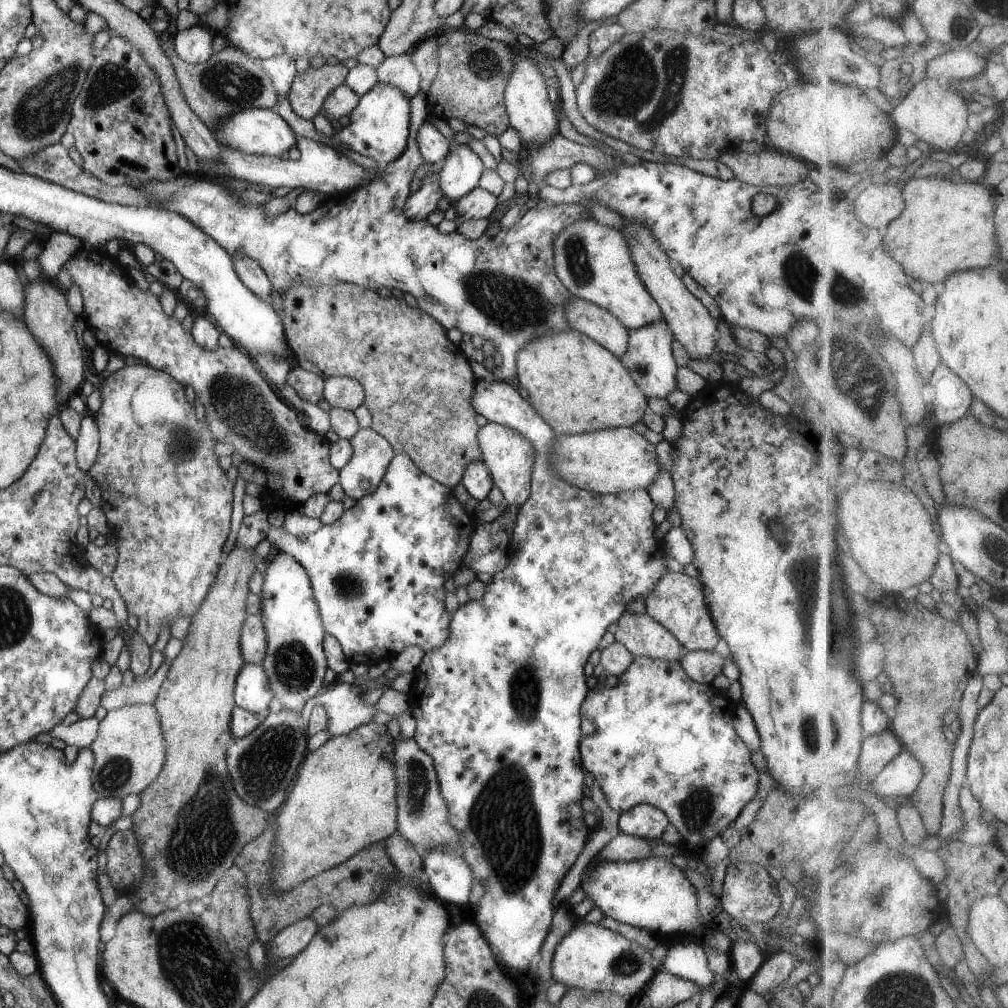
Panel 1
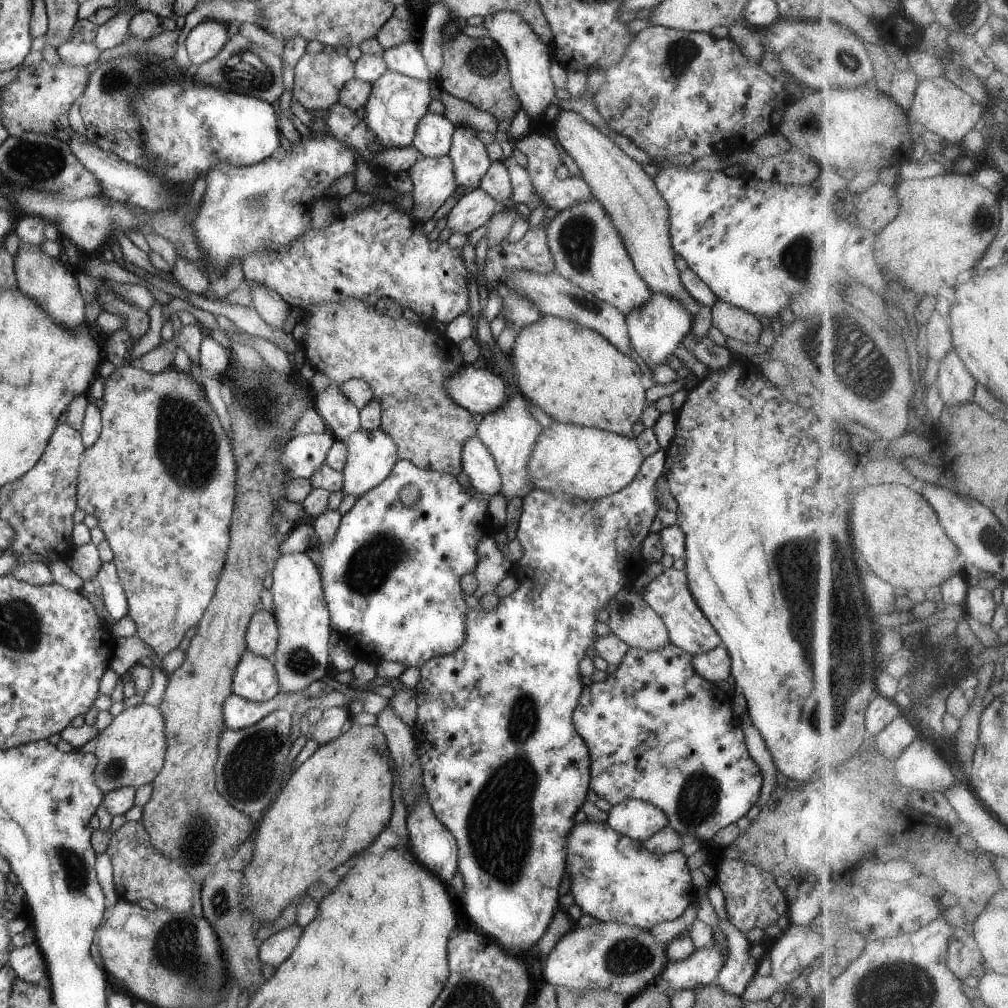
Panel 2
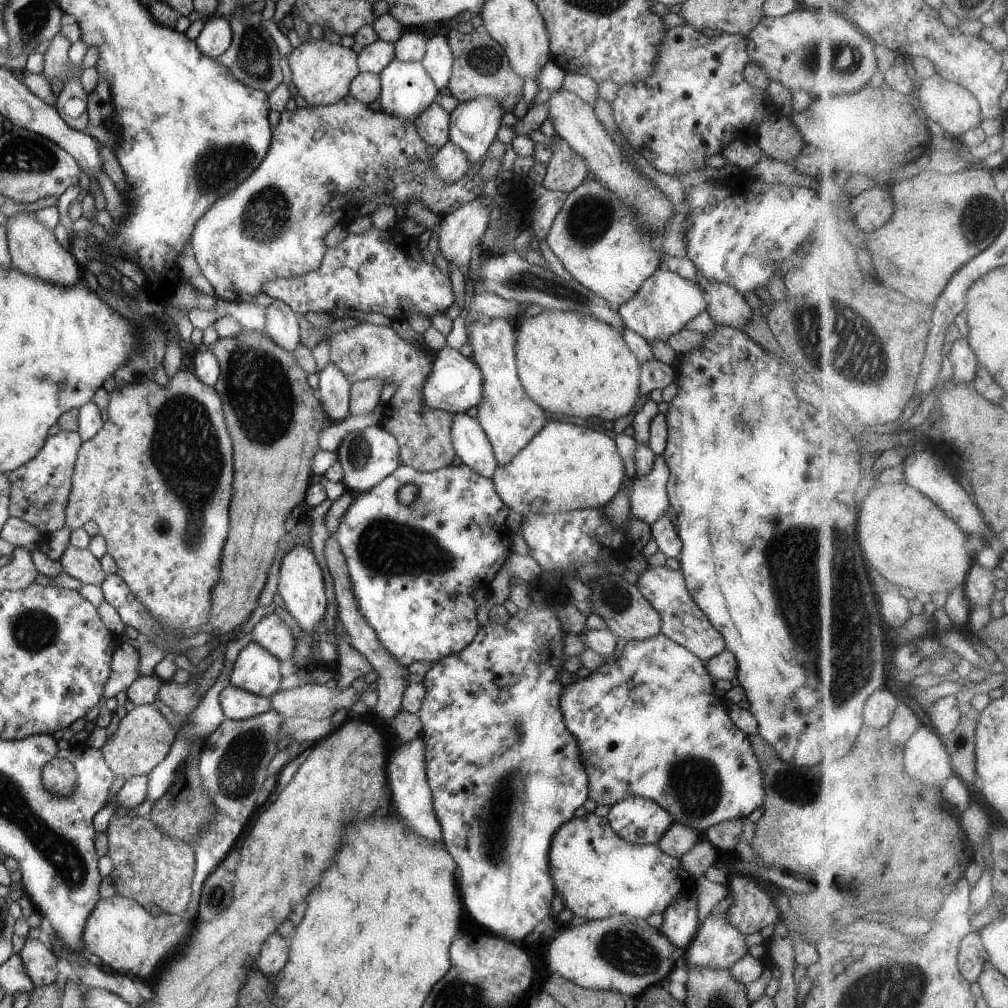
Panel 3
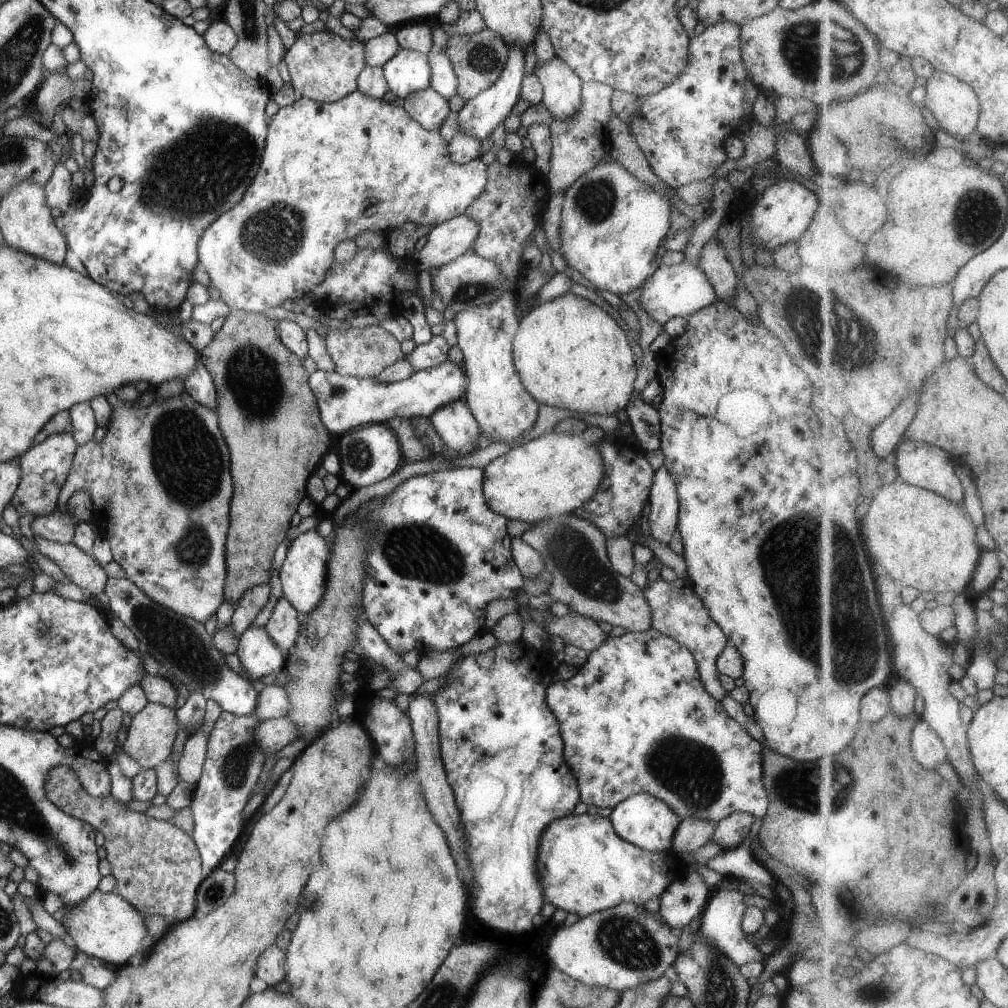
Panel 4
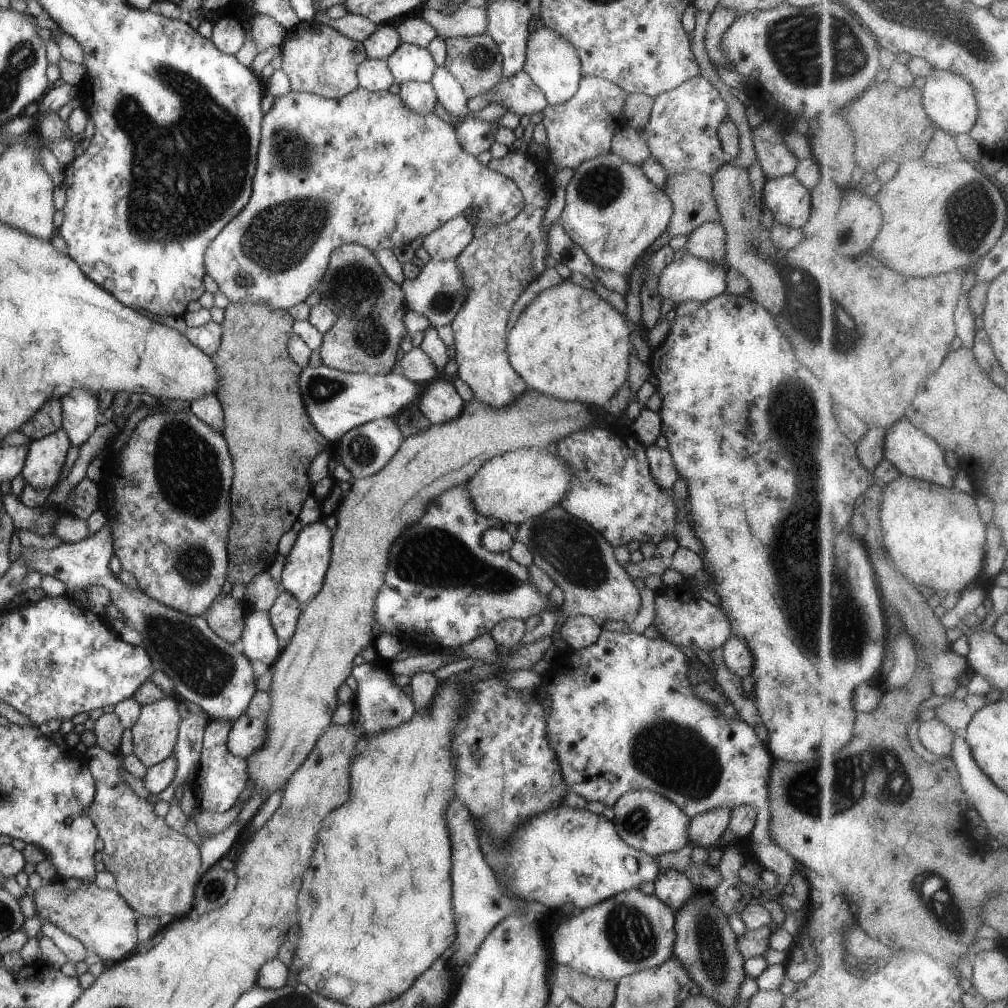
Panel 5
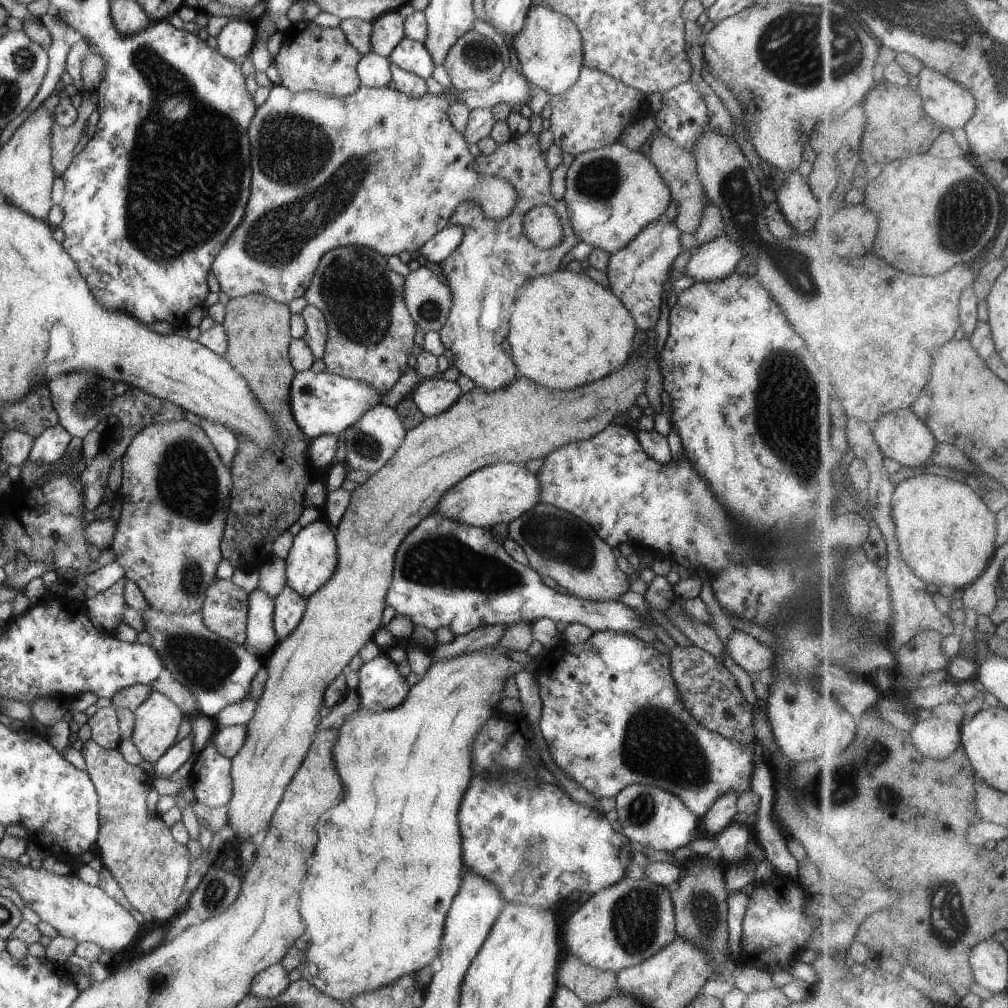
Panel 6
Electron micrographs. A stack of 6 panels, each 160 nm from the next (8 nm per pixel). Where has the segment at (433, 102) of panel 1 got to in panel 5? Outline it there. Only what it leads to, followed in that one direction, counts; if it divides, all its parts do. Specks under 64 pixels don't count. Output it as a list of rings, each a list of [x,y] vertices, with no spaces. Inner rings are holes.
[[[484,33],[483,35],[457,36],[445,39],[447,55],[445,68],[462,85],[468,98],[489,91],[503,80],[503,66],[500,51],[494,39]]]

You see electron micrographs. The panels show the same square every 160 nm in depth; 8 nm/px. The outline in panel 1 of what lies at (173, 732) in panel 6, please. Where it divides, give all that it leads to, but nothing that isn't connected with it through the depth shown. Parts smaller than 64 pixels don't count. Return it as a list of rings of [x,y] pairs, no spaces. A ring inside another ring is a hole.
[[[132,704],[108,711],[99,722],[98,736],[89,747],[94,756],[92,786],[101,798],[124,799],[129,795],[140,795],[160,775],[166,759],[167,749],[156,708],[152,704]]]

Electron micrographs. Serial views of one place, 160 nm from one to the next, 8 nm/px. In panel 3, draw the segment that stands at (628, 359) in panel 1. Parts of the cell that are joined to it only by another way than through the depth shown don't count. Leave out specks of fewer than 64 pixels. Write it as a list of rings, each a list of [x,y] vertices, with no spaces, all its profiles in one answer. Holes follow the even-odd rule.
[[[661,267],[649,276],[625,303],[618,306],[617,313],[628,330],[636,332],[647,342],[668,340],[684,329],[689,320],[707,310],[704,293],[695,280],[684,278],[677,272]]]

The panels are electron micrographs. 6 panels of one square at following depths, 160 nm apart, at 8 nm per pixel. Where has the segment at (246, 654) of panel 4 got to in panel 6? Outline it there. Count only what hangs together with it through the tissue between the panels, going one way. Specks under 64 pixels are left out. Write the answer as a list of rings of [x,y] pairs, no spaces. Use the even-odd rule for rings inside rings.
[[[256,587],[248,594],[246,646],[258,658],[265,660],[279,642],[273,627],[274,605],[265,590]]]

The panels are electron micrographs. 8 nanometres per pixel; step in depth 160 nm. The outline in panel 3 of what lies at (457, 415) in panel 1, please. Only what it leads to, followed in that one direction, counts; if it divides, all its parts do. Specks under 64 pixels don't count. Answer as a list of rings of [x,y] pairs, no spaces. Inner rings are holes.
[[[347,321],[339,322],[328,337],[331,348],[330,362],[334,363],[351,383],[364,379],[384,379],[397,384],[397,390],[384,405],[380,426],[399,444],[399,460],[417,471],[435,471],[452,464],[455,450],[451,439],[453,413],[428,408],[421,393],[426,378],[431,374],[436,355],[425,345],[420,348],[407,344],[390,327],[358,323],[348,328]]]

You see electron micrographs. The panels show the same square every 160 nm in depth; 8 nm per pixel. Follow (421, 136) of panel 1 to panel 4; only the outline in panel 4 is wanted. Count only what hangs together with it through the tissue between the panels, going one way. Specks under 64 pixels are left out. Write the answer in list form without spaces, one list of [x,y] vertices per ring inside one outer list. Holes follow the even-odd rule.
[[[431,87],[404,98],[401,103],[412,120],[432,132],[440,130],[451,112],[448,101],[439,96]]]

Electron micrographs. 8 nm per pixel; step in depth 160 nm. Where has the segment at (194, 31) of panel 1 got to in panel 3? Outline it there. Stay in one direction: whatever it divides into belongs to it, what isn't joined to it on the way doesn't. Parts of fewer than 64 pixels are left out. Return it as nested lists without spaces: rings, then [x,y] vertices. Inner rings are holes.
[[[216,14],[204,20],[204,27],[195,41],[200,51],[207,57],[216,59],[217,56],[226,52],[232,39],[233,32],[229,19],[221,14]]]

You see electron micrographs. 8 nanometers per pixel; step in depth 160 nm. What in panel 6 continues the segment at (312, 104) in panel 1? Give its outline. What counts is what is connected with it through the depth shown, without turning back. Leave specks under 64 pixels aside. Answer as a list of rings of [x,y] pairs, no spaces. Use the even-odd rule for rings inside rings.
[[[302,20],[292,23],[283,32],[283,47],[273,58],[273,65],[278,69],[280,75],[279,85],[290,92],[318,91],[328,96],[345,97],[354,94],[362,85],[357,73],[357,64],[362,57],[361,52],[358,52],[358,49],[347,41],[340,27],[321,27],[312,21]]]

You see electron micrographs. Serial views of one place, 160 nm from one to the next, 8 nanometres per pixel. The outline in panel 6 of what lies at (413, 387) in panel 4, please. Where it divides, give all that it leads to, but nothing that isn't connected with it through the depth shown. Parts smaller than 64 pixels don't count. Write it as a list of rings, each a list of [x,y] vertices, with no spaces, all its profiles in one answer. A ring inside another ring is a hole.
[[[311,369],[304,372],[297,372],[292,379],[289,392],[290,410],[292,411],[294,420],[298,428],[311,440],[317,436],[335,434],[338,436],[340,432],[345,431],[349,426],[352,426],[357,420],[373,406],[379,403],[380,396],[386,393],[380,393],[373,386],[357,381],[347,379],[335,375],[334,373],[313,372]]]

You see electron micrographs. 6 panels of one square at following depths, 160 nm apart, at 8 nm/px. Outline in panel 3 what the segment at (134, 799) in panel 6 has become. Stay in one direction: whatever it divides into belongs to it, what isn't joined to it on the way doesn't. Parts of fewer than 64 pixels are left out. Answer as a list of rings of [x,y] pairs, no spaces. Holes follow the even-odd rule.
[[[52,759],[41,770],[44,788],[54,795],[69,797],[77,784],[77,772],[66,759]],[[135,813],[117,816],[112,815],[107,827],[108,856],[112,859],[113,869],[109,874],[114,881],[118,895],[135,900],[146,910],[152,906],[160,907],[164,914],[182,914],[192,900],[193,874],[195,871],[195,852],[190,843],[182,839],[165,835],[162,829],[147,818]]]

